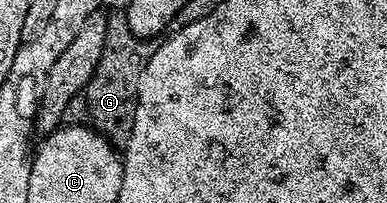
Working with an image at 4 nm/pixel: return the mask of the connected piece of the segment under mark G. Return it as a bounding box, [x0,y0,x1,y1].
[65,16,152,143]

